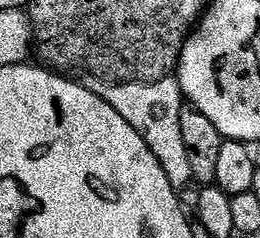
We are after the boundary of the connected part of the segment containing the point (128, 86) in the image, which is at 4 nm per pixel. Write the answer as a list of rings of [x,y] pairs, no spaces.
[[[170,75],[151,84],[124,82],[121,89],[123,89],[123,101],[114,102],[119,115],[127,120],[129,126],[135,128],[155,157],[159,159],[173,189],[180,191],[190,186],[192,182],[190,163],[187,160],[187,151],[183,146],[182,132],[179,128],[179,115],[185,100],[176,76]]]

